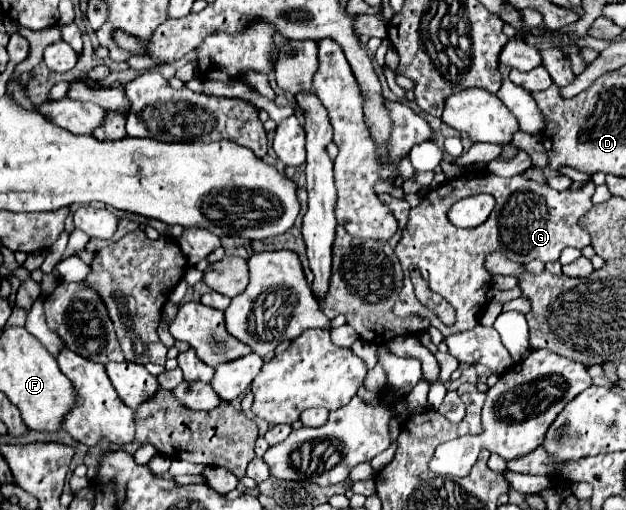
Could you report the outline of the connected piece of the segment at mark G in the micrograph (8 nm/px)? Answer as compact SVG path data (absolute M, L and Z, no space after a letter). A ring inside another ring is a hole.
M468 169L464 173L460 173L458 177L452 177L448 179L446 183L442 183L440 187L436 189L430 189L418 205L411 208L410 215L408 215L408 223L402 231L402 239L398 241L394 253L396 257L400 259L400 265L404 269L404 287L400 291L400 297L394 305L394 313L398 317L406 317L406 315L423 316L430 322L430 326L437 328L444 333L444 337L452 335L452 333L458 333L458 331L466 331L470 327L476 327L476 323L480 321L480 315L488 303L486 299L486 291L492 287L492 275L484 269L484 259L486 255L494 253L494 251L500 251L504 253L510 261L516 261L516 263L530 263L532 259L540 259L544 263L548 261L556 261L560 257L560 251L564 247L586 247L590 245L590 235L584 227L578 225L580 217L584 217L588 213L588 209L592 207L592 197L594 193L594 185L588 183L576 191L554 191L550 189L548 185L540 185L536 181L530 181L530 179L524 179L522 175L514 175L510 179L504 179L504 177L498 177L494 173L486 173L486 171L474 171L474 169ZM478 193L490 193L494 199L496 199L496 205L488 218L486 223L478 225L476 229L458 229L454 227L448 220L448 209L464 199L464 197L470 197L470 195L478 195ZM410 265L416 265L424 277L424 281L428 283L430 291L442 295L454 309L456 309L456 323L454 325L444 325L442 321L437 322L438 317L435 313L432 313L427 307L421 304L416 299L416 295L412 295L412 283L410 283L410 277L408 277L408 269Z

